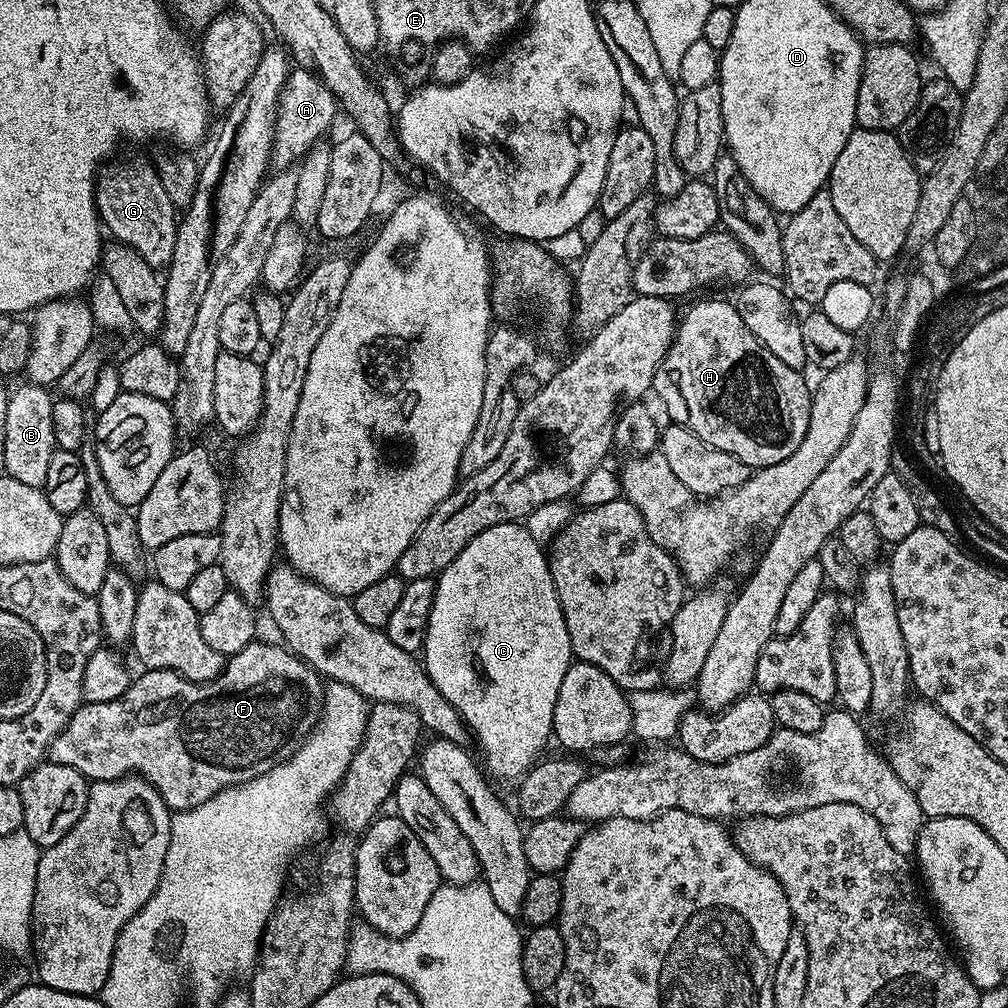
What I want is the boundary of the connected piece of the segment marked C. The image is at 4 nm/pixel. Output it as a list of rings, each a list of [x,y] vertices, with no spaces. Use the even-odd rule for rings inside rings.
[[[523,523],[499,524],[498,526],[490,526],[490,530],[482,530],[482,534],[474,537],[464,547],[462,554],[458,554],[458,558],[454,558],[454,562],[450,562],[450,566],[441,570],[440,575],[435,577],[435,581],[436,593],[430,610],[428,629],[424,631],[422,667],[442,694],[442,698],[446,698],[446,702],[450,706],[454,706],[454,710],[474,737],[474,744],[476,740],[477,746],[484,751],[482,764],[487,775],[493,781],[519,781],[531,770],[532,765],[541,759],[542,753],[540,751],[547,746],[548,740],[550,744],[553,739],[554,702],[558,702],[558,690],[562,686],[562,678],[566,678],[566,670],[574,663],[572,647],[570,646],[570,630],[566,630],[566,618],[562,614],[562,606],[558,602],[549,557],[542,545],[529,534]]]

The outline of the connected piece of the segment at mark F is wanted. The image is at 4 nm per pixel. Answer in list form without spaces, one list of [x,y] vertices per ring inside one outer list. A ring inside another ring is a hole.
[[[260,643],[247,644],[242,650],[238,650],[238,654],[227,657],[224,671],[220,673],[218,678],[214,678],[210,682],[202,682],[201,684],[190,682],[176,672],[167,672],[166,670],[154,668],[141,671],[141,676],[137,680],[135,677],[129,683],[126,694],[122,694],[122,698],[114,698],[114,702],[81,703],[80,709],[72,715],[70,722],[66,722],[66,726],[54,738],[54,742],[48,748],[47,759],[53,764],[70,766],[74,770],[78,770],[89,782],[121,780],[123,776],[135,774],[140,779],[147,780],[148,783],[153,784],[159,790],[160,797],[164,799],[164,805],[173,813],[185,812],[191,808],[202,806],[202,802],[214,798],[214,794],[218,794],[223,788],[229,788],[242,782],[250,782],[254,778],[266,774],[274,766],[278,766],[283,762],[283,760],[291,759],[297,749],[311,735],[313,728],[316,727],[316,721],[319,720],[320,714],[324,710],[326,684],[316,669],[311,668],[305,660],[301,660],[295,652],[287,647],[281,646],[279,643],[276,643],[277,645]]]

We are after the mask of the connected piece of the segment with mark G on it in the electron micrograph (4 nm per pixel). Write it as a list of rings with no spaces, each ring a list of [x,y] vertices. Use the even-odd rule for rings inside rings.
[[[136,160],[133,164],[116,164],[107,168],[96,177],[96,213],[103,227],[112,231],[113,241],[133,248],[152,268],[167,269],[174,254],[178,209],[166,195],[155,167]]]

